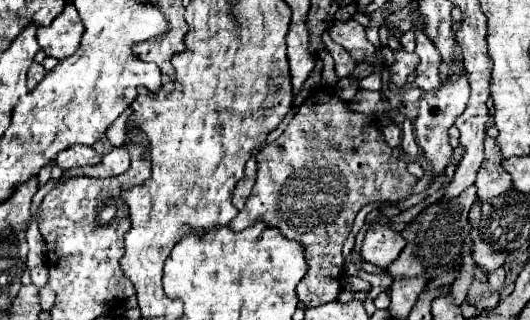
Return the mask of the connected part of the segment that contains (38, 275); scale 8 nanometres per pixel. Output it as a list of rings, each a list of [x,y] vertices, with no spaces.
[[[44,264],[32,268],[32,270],[30,270],[30,276],[32,276],[34,286],[38,286],[38,288],[42,288],[42,286],[48,284],[48,268],[46,268]]]

